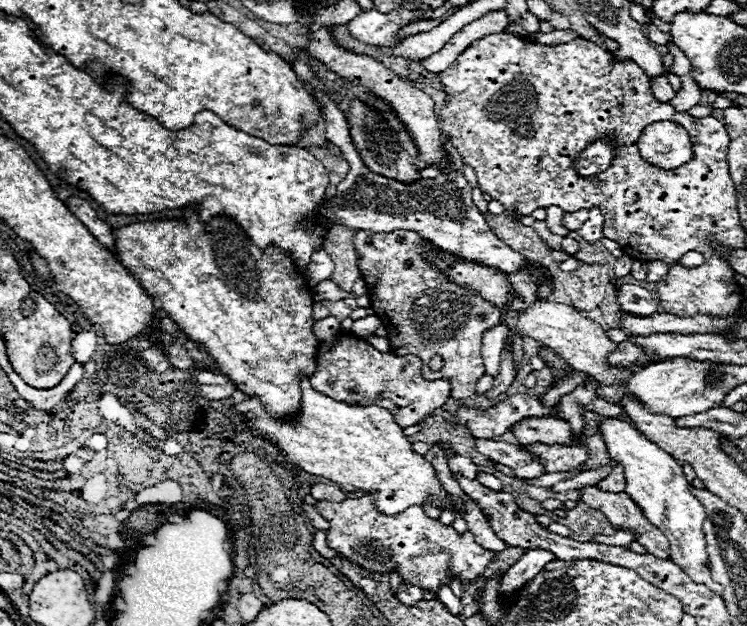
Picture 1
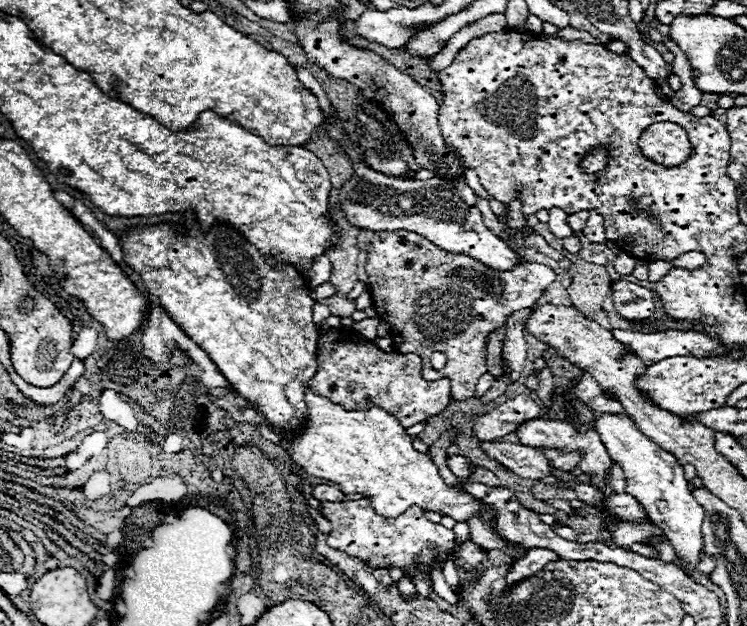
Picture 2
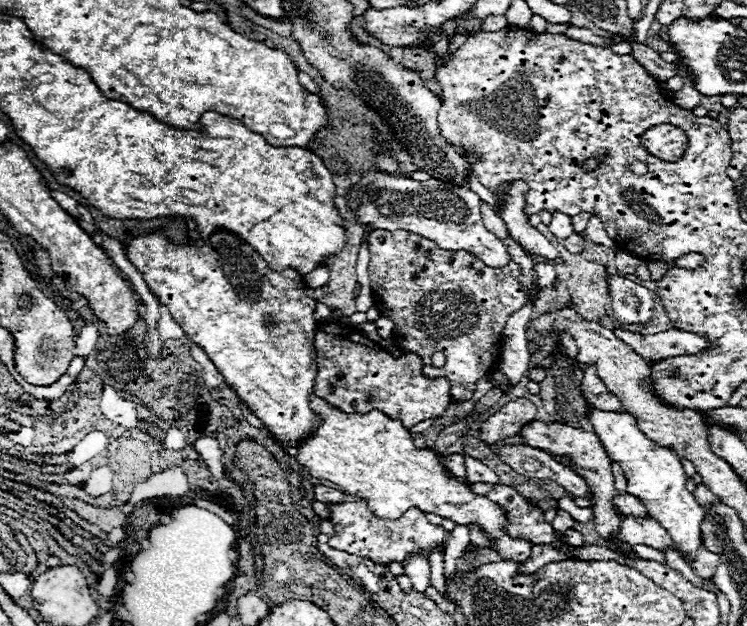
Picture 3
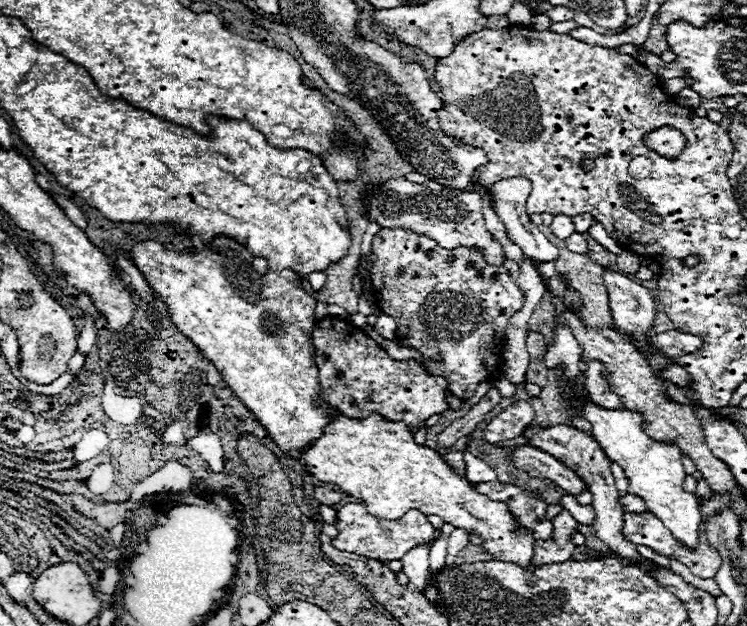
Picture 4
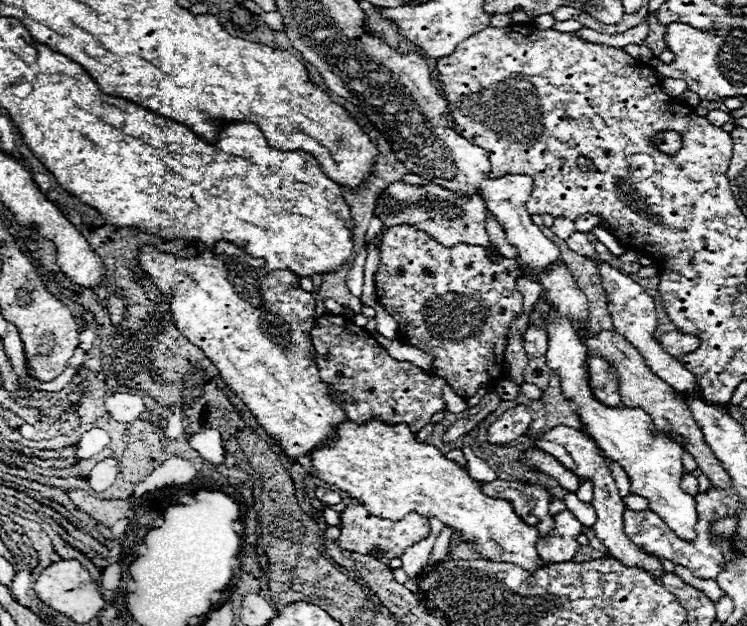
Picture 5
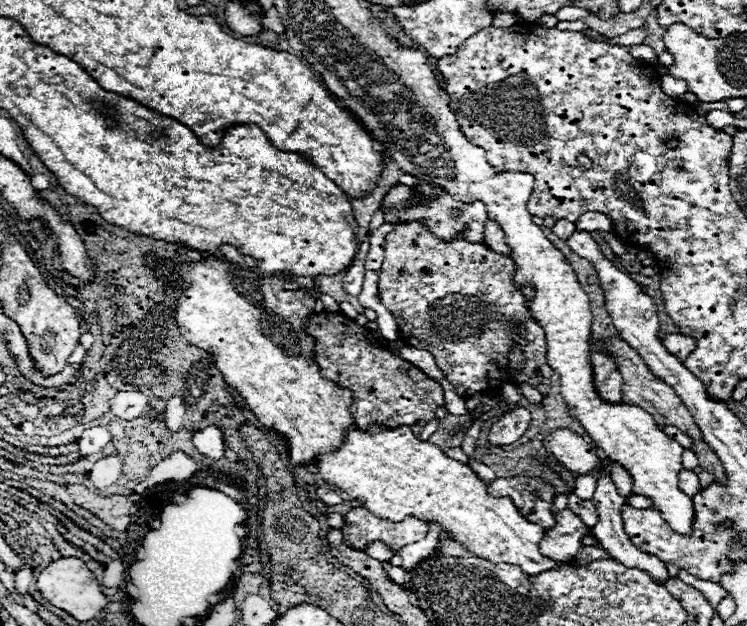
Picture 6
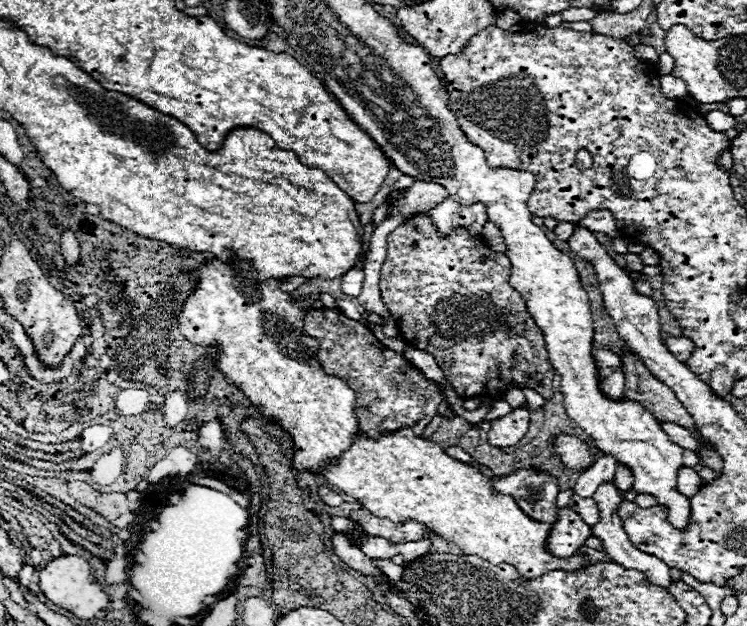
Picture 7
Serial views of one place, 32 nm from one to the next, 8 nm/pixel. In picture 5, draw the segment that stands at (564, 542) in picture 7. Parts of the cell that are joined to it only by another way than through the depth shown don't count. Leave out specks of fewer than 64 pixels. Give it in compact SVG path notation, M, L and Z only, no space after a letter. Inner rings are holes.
M564 510L554 516L554 530L548 538L538 540L536 552L540 560L548 562L568 562L578 550L576 536L582 534L582 524L572 516L572 512Z

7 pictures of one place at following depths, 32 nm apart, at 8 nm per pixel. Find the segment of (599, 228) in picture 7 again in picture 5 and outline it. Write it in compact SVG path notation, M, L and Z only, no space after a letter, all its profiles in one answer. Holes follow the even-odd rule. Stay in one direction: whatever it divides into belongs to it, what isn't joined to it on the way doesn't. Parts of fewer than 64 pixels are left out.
M584 214L584 216L578 216L574 224L576 224L576 232L590 232L594 226L602 224L602 220L594 214Z

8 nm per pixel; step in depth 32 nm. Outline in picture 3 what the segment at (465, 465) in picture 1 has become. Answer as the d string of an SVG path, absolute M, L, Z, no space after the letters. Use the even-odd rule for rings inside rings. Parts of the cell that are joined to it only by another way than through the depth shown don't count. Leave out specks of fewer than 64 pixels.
M450 454L444 458L444 464L448 466L448 470L458 476L458 478L466 478L466 466L464 466L464 456L462 454Z

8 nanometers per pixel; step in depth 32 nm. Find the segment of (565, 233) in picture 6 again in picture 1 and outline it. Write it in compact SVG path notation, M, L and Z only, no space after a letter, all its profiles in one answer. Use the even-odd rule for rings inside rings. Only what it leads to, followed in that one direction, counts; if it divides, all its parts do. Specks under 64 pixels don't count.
M546 208L546 224L548 224L548 228L554 234L566 236L568 230L564 226L560 226L560 222L562 222L562 210L560 208Z

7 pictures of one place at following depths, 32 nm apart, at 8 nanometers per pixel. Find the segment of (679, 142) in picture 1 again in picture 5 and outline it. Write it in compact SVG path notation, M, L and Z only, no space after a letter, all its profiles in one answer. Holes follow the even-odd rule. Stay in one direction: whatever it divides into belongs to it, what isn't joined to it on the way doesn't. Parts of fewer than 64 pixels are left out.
M664 130L654 136L652 144L656 144L656 148L660 148L660 152L668 152L672 156L672 152L678 152L682 148L682 136L674 130Z

